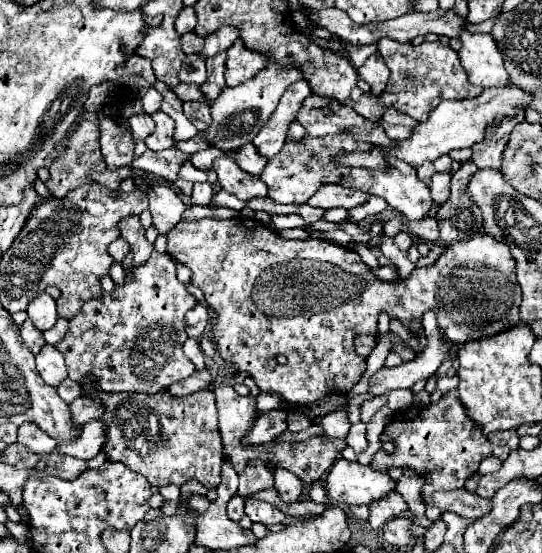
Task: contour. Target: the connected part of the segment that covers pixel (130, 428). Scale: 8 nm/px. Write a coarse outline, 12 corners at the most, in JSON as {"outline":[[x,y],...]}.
{"outline":[[213,391],[105,393],[103,453],[155,487],[219,485]]}

